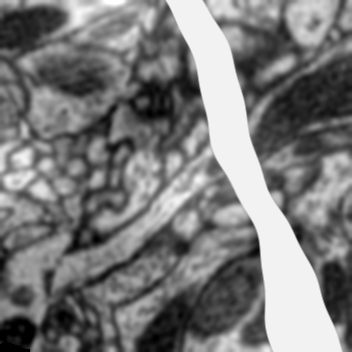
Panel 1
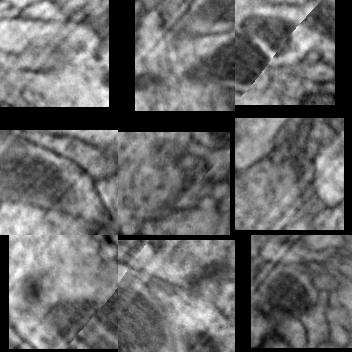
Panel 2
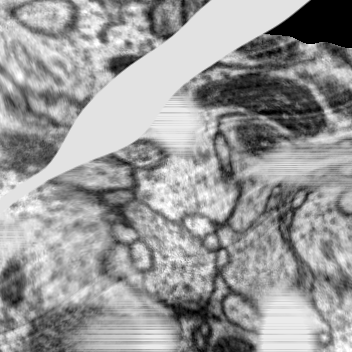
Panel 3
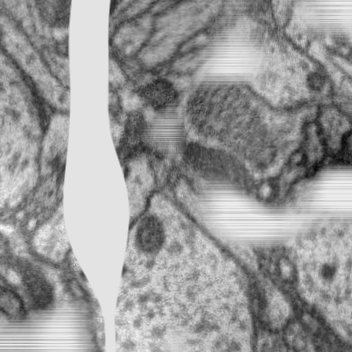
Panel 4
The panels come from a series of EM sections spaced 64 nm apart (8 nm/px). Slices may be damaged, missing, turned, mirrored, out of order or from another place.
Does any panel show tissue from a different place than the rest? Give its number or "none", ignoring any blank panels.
4

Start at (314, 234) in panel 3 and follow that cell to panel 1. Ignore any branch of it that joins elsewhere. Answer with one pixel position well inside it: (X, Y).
(22, 158)

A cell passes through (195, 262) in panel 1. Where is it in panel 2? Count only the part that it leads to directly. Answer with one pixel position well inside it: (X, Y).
(204, 343)

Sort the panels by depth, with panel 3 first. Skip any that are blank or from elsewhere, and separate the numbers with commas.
3, 2, 1

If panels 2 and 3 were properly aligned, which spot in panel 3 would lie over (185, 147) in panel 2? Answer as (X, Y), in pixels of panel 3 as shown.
(212, 143)

